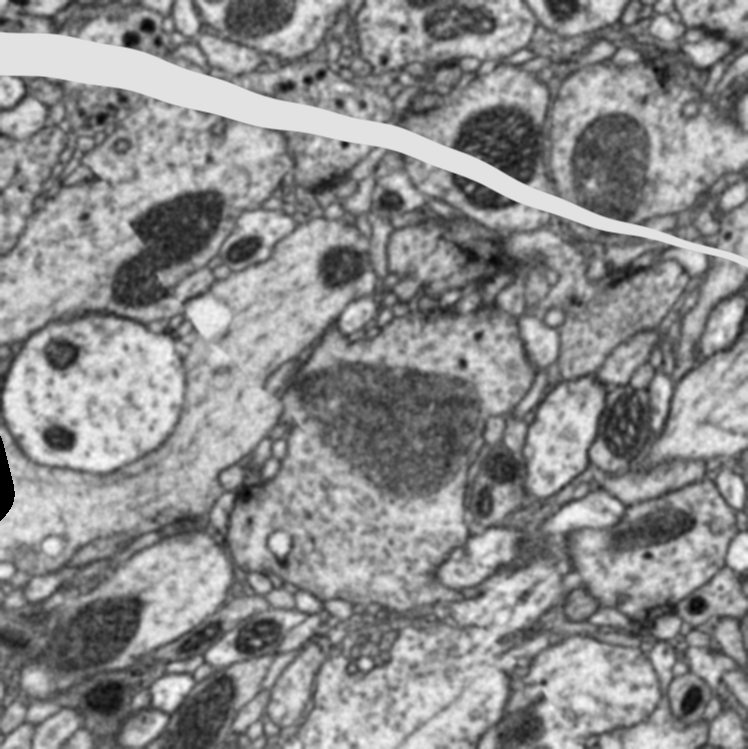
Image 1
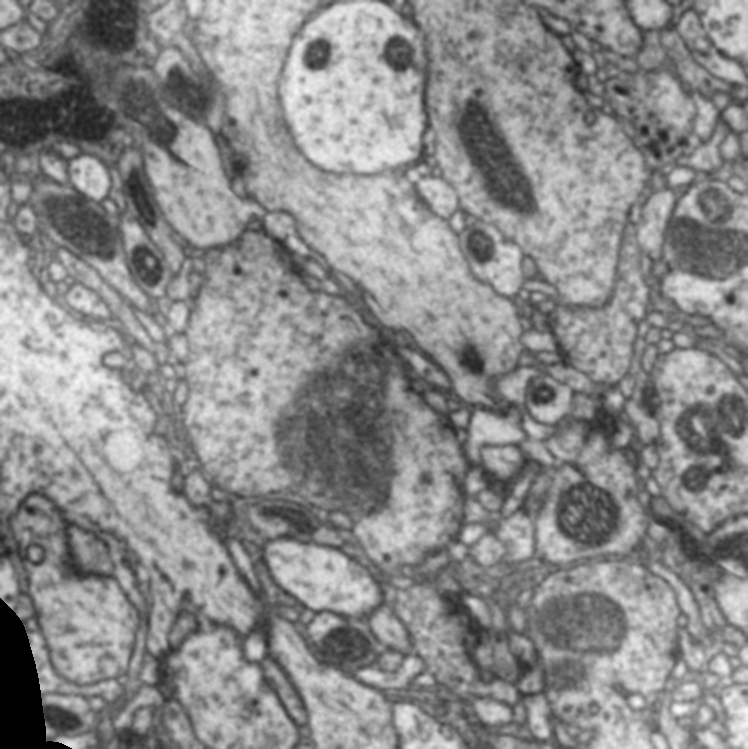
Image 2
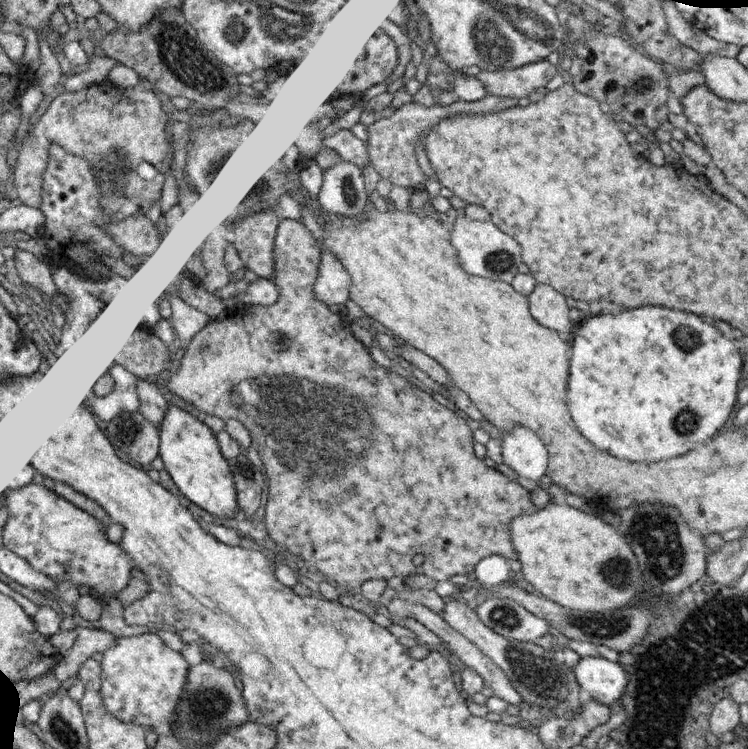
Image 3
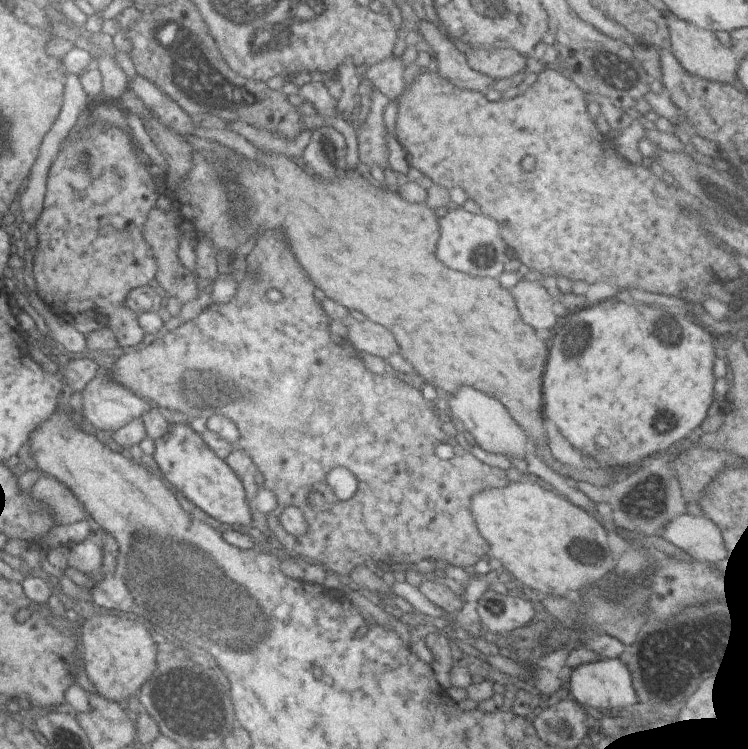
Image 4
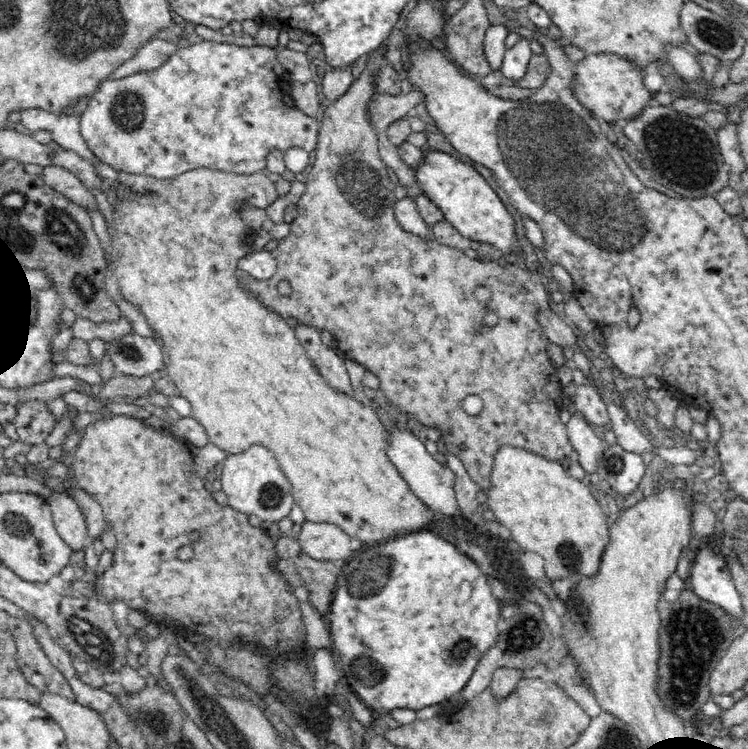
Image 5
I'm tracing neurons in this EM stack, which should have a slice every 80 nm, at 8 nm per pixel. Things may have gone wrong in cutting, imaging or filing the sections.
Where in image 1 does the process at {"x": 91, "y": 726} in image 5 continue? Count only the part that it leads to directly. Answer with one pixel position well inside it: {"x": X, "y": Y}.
{"x": 29, "y": 117}

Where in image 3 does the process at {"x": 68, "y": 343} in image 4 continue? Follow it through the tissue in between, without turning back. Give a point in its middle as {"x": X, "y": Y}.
{"x": 123, "y": 397}

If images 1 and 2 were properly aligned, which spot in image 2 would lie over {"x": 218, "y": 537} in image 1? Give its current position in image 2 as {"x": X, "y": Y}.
{"x": 243, "y": 224}

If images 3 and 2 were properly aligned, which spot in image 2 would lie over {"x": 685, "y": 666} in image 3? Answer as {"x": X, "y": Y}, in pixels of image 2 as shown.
{"x": 71, "y": 71}

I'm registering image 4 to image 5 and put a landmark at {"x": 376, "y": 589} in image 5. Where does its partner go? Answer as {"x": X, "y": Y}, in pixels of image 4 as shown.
{"x": 586, "y": 352}

